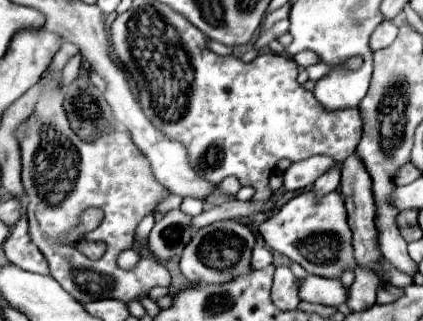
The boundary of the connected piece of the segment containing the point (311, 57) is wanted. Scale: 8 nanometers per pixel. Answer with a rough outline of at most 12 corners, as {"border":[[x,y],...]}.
{"border":[[313,51],[293,55],[293,61],[301,67],[319,63]]}

